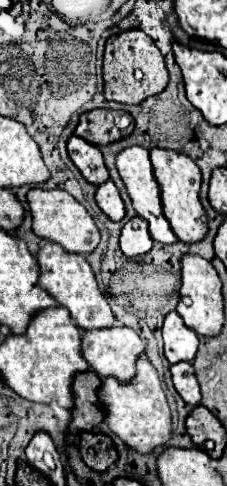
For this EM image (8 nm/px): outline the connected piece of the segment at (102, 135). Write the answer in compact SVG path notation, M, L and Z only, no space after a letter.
M91 110L81 114L79 124L75 128L75 136L95 146L105 146L129 136L133 132L133 124L127 130L119 130L113 122L117 114L117 110Z

